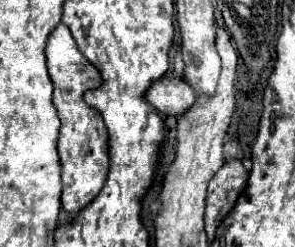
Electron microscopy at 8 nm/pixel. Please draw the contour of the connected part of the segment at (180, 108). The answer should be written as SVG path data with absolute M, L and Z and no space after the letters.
M165 75L163 79L153 81L153 85L145 91L145 99L159 113L181 115L195 103L195 93L183 79Z

